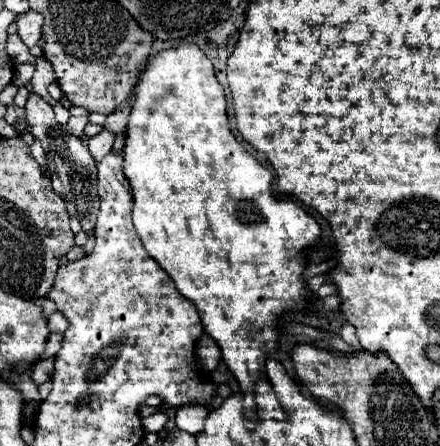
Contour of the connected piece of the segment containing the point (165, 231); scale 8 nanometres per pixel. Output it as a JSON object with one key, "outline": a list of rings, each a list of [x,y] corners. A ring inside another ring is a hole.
{"outline":[[[179,44],[175,48],[169,50],[161,50],[155,56],[149,58],[149,62],[143,66],[143,70],[139,72],[139,80],[135,84],[135,94],[133,94],[133,108],[129,114],[129,122],[127,122],[127,130],[125,130],[125,148],[123,148],[123,170],[125,170],[125,178],[129,180],[131,186],[131,194],[133,194],[133,224],[135,230],[145,246],[145,250],[153,256],[155,262],[159,262],[159,266],[163,266],[167,270],[167,274],[171,276],[171,280],[175,282],[177,290],[189,298],[201,316],[203,328],[205,332],[219,344],[223,360],[227,364],[227,368],[235,374],[241,390],[253,390],[255,392],[255,400],[257,400],[257,416],[261,416],[263,420],[271,418],[271,420],[285,420],[287,414],[283,412],[283,408],[279,406],[267,378],[263,374],[253,374],[253,372],[265,372],[265,360],[271,352],[277,350],[277,332],[275,332],[275,320],[283,314],[283,310],[301,310],[303,302],[307,300],[309,292],[305,290],[305,282],[301,278],[303,274],[303,248],[311,246],[313,242],[317,242],[321,228],[319,224],[295,202],[283,202],[279,198],[273,196],[271,192],[271,180],[273,174],[263,168],[231,134],[229,128],[229,118],[227,118],[227,96],[223,86],[217,82],[215,78],[215,70],[211,60],[205,56],[205,52],[197,46],[197,44]]]}

